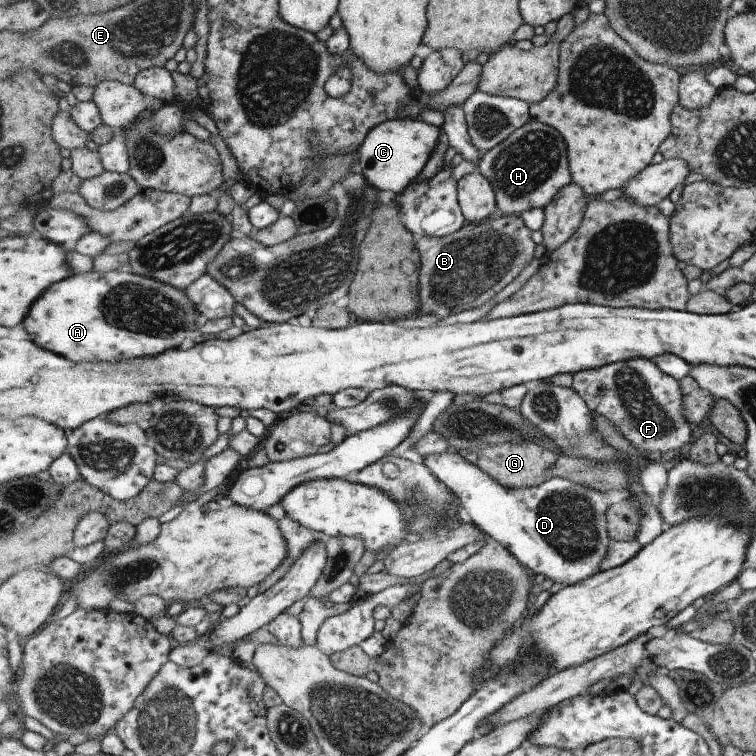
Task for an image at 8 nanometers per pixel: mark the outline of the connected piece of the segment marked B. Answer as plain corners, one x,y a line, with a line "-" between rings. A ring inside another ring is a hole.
502,214
498,219
487,219
486,221
480,223
468,223
465,224
463,228
459,231
454,232
452,235
444,237
434,237
434,236
422,236
417,239
416,245
420,250
420,261
422,262
421,268
419,270
418,279
420,280
420,312
417,312
417,316
422,314
432,314
437,316
439,319
447,318
465,311
470,311
471,309
479,308
485,303
488,303
491,298
495,298
507,284
511,284
515,280
515,276
519,276
528,264
533,262
535,258
535,240
533,240
533,230
528,227
528,224
519,215
505,215

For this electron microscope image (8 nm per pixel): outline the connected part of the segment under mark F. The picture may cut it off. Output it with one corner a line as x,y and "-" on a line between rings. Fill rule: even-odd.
631,359
579,371
573,375
571,387
591,410
616,425
621,435
643,454
643,460
650,452
656,456
667,450
681,450
696,436
697,430
686,415
681,381
663,372
655,360

